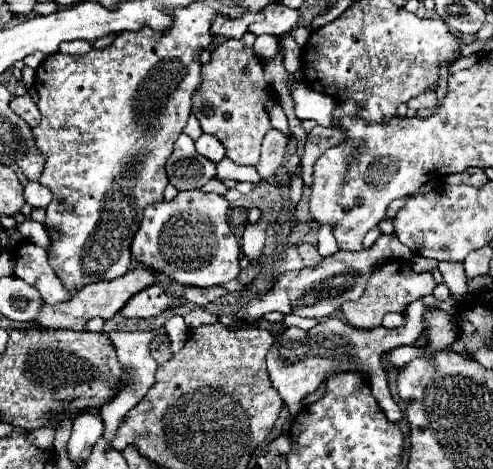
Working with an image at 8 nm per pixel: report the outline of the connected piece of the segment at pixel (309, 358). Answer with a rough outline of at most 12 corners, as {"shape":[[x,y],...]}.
{"shape":[[429,306],[405,326],[287,328],[267,352],[271,386],[291,416],[335,372],[371,374],[387,420],[403,420],[381,354],[415,344]]}

